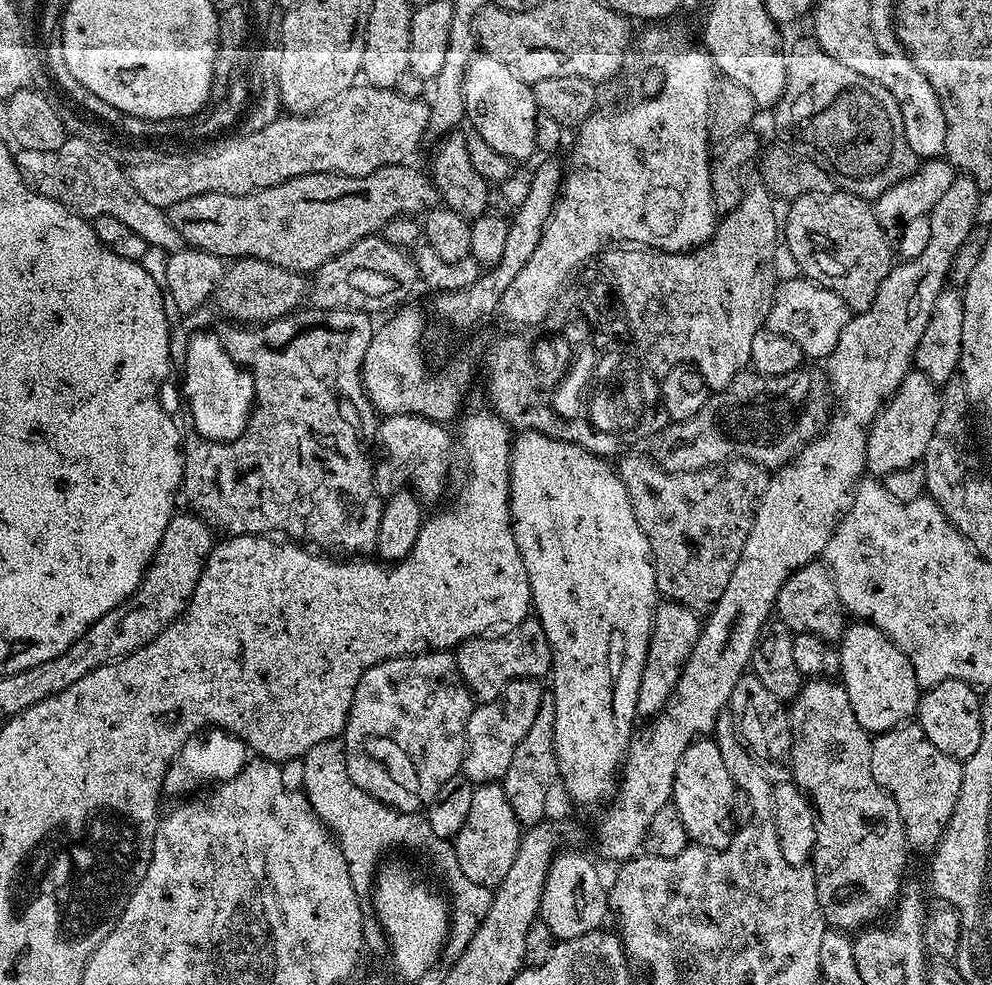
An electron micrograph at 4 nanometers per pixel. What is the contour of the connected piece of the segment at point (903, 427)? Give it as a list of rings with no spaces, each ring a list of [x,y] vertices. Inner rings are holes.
[[[915,370],[909,371],[908,377],[898,386],[891,400],[881,408],[872,428],[868,432],[866,442],[866,468],[873,477],[882,478],[894,470],[902,470],[911,464],[921,463],[926,454],[926,446],[930,446],[930,438],[934,438],[934,426],[938,426],[940,413],[940,388],[926,374]]]

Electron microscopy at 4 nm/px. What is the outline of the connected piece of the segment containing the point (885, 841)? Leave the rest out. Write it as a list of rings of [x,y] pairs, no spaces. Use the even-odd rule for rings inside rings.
[[[808,678],[801,683],[800,692],[790,701],[788,725],[792,728],[790,761],[792,760],[793,777],[791,776],[791,779],[794,781],[796,787],[812,801],[812,810],[816,814],[816,845],[812,851],[810,867],[812,877],[816,880],[816,893],[818,894],[820,909],[824,915],[825,925],[829,929],[839,930],[845,934],[852,934],[857,930],[867,929],[869,926],[875,925],[883,917],[880,915],[884,911],[887,913],[901,895],[902,887],[900,888],[900,883],[904,880],[904,867],[907,866],[908,855],[910,855],[908,840],[904,836],[904,823],[898,814],[898,806],[891,794],[881,784],[874,782],[874,774],[870,766],[873,737],[858,722],[858,718],[854,714],[854,706],[850,706],[850,698],[846,694],[843,683],[837,682],[832,678]]]

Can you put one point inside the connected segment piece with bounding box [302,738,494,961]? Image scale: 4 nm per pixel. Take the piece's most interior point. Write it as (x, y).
(366, 829)

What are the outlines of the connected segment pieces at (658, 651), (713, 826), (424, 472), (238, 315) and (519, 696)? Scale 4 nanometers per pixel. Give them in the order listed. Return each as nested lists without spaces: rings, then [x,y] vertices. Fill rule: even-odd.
[[[660,602],[652,614],[652,637],[648,643],[648,657],[642,670],[642,682],[638,694],[638,712],[641,717],[655,717],[664,703],[672,696],[684,663],[690,658],[700,637],[702,620],[693,609],[675,602]]]
[[[715,739],[695,740],[678,762],[671,798],[693,845],[719,850],[732,841],[732,803],[736,796],[738,797],[736,783],[730,778],[730,770],[726,770],[726,765],[722,763],[722,750],[718,750]]]
[[[414,414],[384,416],[382,422],[378,426],[378,432],[380,428],[380,436],[392,455],[393,466],[412,483],[411,491],[424,502],[438,499],[444,492],[444,483],[452,468],[453,433],[451,436],[443,423]]]
[[[246,256],[233,259],[225,267],[224,276],[216,286],[214,304],[216,300],[217,306],[241,325],[259,326],[282,316],[291,316],[309,296],[310,280],[305,273],[291,272],[282,266],[274,266],[265,260]]]
[[[539,679],[511,680],[504,687],[499,700],[473,707],[468,719],[468,739],[462,769],[462,775],[471,780],[473,785],[503,781],[510,758],[514,758],[514,750],[518,750],[518,742],[526,738],[526,730],[530,730],[538,710],[545,703],[546,692],[540,689],[540,684]]]

